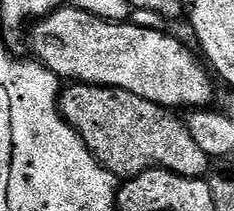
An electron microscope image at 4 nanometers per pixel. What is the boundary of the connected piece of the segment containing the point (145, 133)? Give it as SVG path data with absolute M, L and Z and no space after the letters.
M73 83L62 92L59 102L65 122L80 135L83 143L95 155L97 162L118 179L128 179L148 169L175 171L175 175L205 177L211 169L211 159L191 139L191 131L176 112L139 99L131 91L112 89L109 85Z

